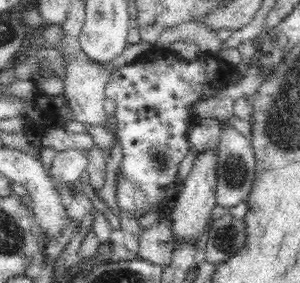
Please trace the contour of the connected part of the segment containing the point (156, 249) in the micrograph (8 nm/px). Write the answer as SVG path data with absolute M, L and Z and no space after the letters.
M171 218L156 222L152 228L141 230L138 257L155 265L168 266L173 257L173 232Z

